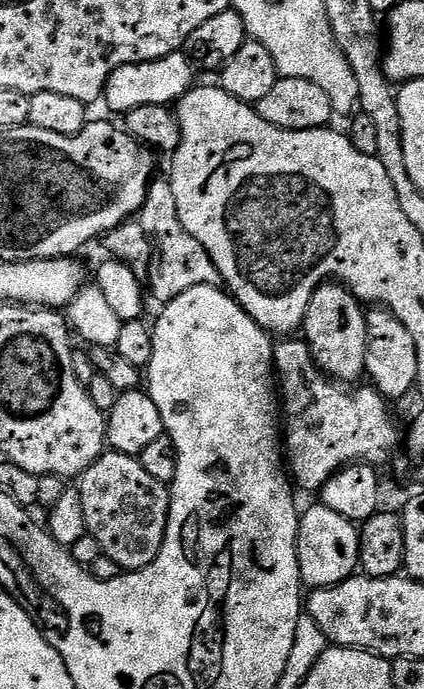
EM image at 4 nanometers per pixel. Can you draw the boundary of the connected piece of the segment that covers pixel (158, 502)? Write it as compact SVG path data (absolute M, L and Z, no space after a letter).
M108 450L78 477L78 487L87 535L98 542L103 556L130 572L150 566L158 558L168 529L172 501L169 485L142 470L137 457Z

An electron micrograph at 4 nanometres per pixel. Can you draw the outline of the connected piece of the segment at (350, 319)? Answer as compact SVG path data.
M339 282L321 284L314 298L310 298L310 306L302 325L302 336L312 349L312 359L315 360L316 367L333 381L356 382L348 380L356 380L365 375L367 321L365 305Z

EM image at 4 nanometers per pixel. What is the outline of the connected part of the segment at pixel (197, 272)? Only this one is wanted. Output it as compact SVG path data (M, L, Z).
M153 179L148 186L148 193L144 199L144 205L140 207L138 219L142 230L152 241L152 265L148 271L146 281L147 291L157 300L160 306L166 305L180 294L186 294L194 286L221 287L222 281L218 266L210 258L206 246L182 226L178 218L178 202L174 202L174 190L171 179Z

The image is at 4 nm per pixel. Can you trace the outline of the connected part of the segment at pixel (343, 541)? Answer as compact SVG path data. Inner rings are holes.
M323 506L315 507L301 515L296 543L301 581L312 590L332 588L349 580L360 563L360 534L357 525L342 518L342 514L334 514L334 510Z

